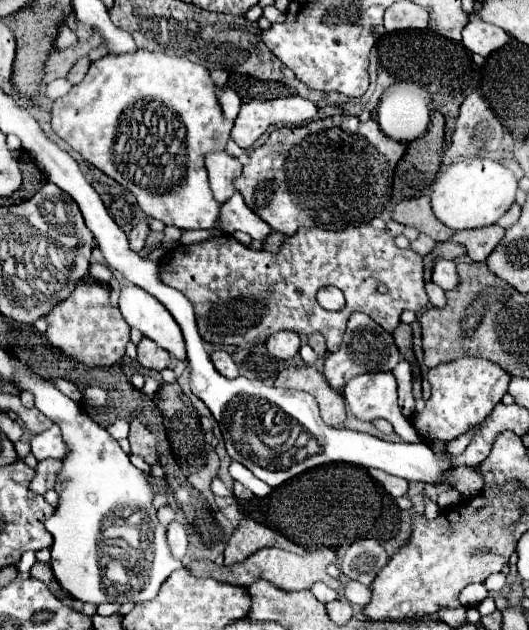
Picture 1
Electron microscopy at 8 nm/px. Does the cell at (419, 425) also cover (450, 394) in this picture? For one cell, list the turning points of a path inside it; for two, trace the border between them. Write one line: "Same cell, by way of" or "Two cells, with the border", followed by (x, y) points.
Same cell, by way of (427, 417), (442, 405)

